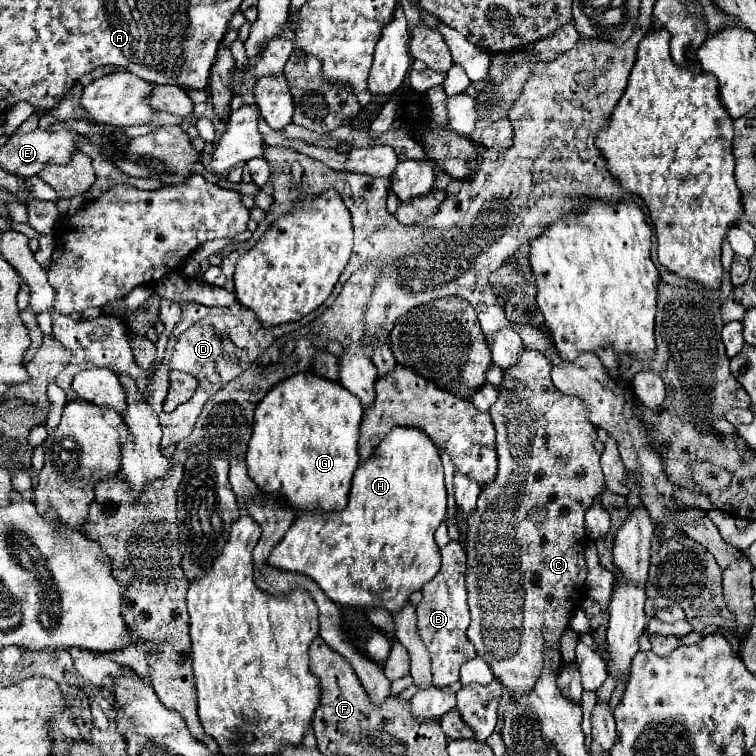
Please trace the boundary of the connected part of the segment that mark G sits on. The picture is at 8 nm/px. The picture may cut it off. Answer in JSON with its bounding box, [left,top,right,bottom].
[246,371,364,511]

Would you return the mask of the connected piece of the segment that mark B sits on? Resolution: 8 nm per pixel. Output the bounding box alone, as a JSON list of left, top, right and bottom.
[418,541,476,687]

